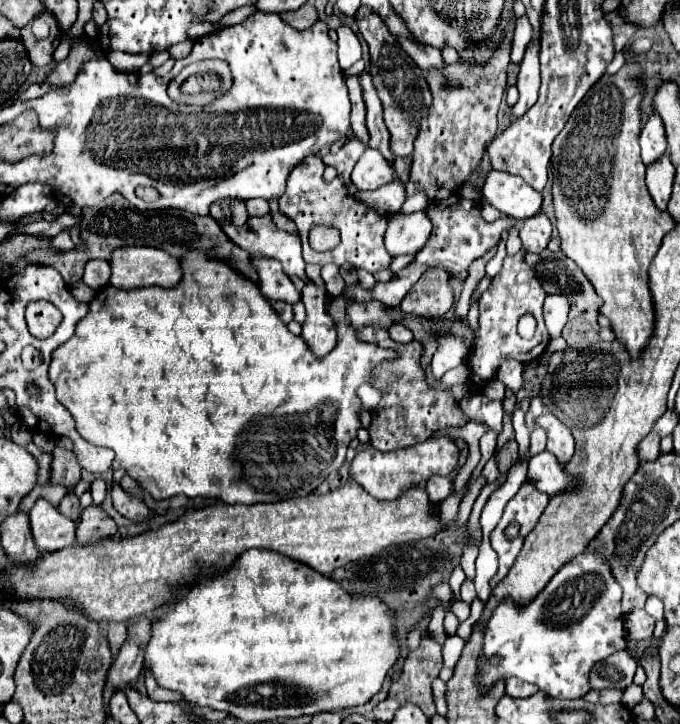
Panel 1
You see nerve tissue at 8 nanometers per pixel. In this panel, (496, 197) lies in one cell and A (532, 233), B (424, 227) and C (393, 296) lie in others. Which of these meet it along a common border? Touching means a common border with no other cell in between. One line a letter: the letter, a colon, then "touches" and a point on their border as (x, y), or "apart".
A: touches (529, 218)
B: apart
C: touches (511, 216)

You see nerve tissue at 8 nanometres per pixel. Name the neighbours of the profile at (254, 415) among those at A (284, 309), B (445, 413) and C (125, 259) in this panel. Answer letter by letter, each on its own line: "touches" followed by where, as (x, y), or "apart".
A: touches (277, 313)
B: touches (379, 346)
C: touches (152, 286)

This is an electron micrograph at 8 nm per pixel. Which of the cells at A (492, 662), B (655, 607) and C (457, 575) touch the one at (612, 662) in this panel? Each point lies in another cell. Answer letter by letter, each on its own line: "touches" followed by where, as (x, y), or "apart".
A: touches (600, 662)
B: apart
C: apart

